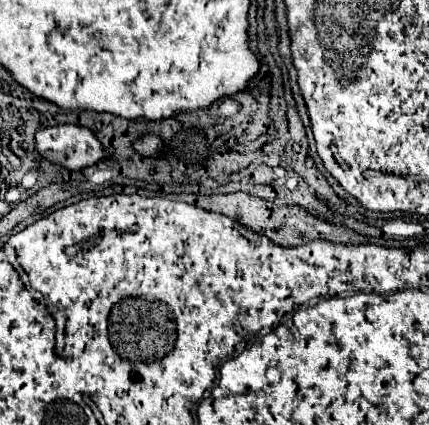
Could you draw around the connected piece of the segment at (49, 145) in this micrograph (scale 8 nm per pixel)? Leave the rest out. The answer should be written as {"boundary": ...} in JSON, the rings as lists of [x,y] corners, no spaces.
{"boundary":[[[63,124],[39,130],[35,134],[37,152],[67,168],[67,170],[83,170],[105,158],[105,152],[95,138],[95,134],[77,124]]]}

